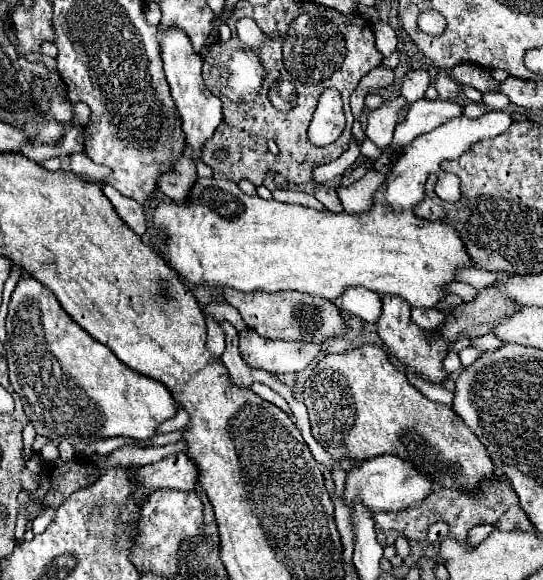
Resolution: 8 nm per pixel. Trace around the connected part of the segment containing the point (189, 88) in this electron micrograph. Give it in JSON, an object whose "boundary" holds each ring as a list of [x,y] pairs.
{"boundary":[[[157,25],[157,31],[159,31],[159,45],[161,45],[161,59],[163,59],[165,77],[167,77],[167,83],[171,87],[171,97],[181,113],[183,133],[185,133],[187,145],[201,159],[203,143],[213,135],[213,131],[221,123],[223,113],[221,113],[219,99],[213,93],[209,93],[207,87],[203,85],[203,79],[201,79],[203,59],[199,53],[193,51],[193,45],[191,45],[187,33],[179,27],[163,27],[163,25]]]}

